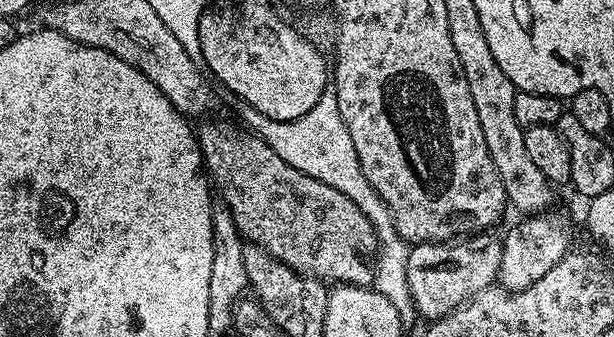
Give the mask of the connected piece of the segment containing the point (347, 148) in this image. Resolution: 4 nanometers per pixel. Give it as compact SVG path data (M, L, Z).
M327 88L311 112L286 122L271 120L263 116L263 112L256 112L255 108L245 103L240 103L238 107L240 118L248 125L245 126L263 139L273 149L275 156L279 156L279 160L287 160L291 168L299 168L299 172L315 180L323 180L323 184L331 184L335 192L343 192L343 196L359 204L359 212L371 220L377 233L377 248L385 257L385 270L389 268L389 274L403 274L403 266L407 266L407 256L411 249L410 243L399 236L387 204L383 204L379 192L375 192L375 188L367 184L367 176L363 176L359 156L355 156L355 144L351 144L351 132L347 132L347 124L343 124L343 116L339 116L336 90Z

